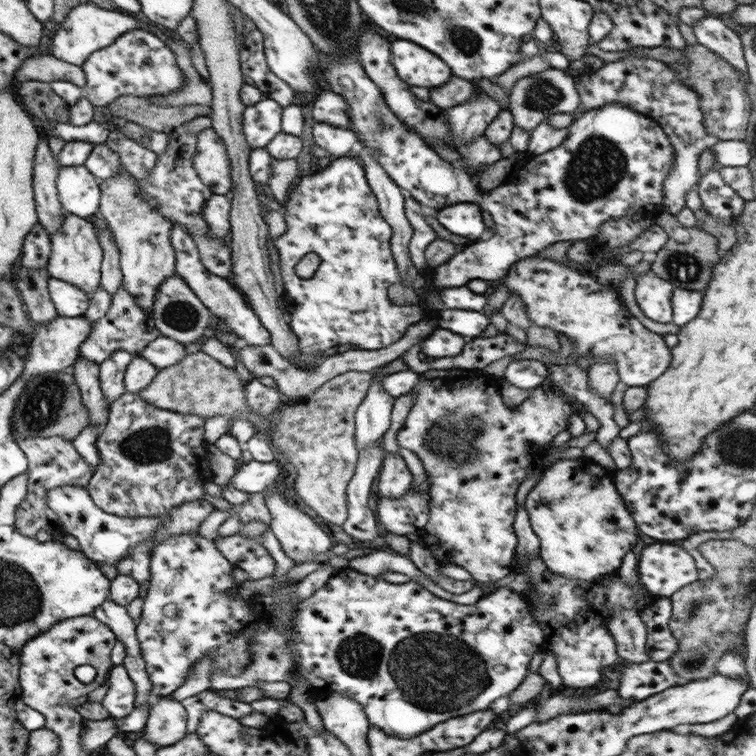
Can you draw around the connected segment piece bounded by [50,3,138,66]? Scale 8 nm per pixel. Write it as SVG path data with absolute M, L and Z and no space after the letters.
M83 3L72 8L67 20L51 30L51 54L64 62L82 66L93 52L114 44L118 37L135 28L138 28L138 22L126 12L109 11L91 3Z

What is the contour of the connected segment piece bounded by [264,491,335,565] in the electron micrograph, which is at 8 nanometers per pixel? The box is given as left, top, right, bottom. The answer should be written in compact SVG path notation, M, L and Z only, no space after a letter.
M276 491L272 494L264 495L264 502L271 516L270 531L280 541L282 550L296 562L296 565L313 561L316 554L325 553L334 547L335 541L331 534L322 530L308 514L299 510L298 506L282 492Z

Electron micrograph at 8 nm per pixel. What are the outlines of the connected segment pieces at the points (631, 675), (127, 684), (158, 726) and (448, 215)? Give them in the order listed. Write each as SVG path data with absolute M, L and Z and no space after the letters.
M668 661L629 663L620 673L622 679L618 689L619 697L632 702L678 686L678 681L681 680Z
M123 664L115 665L107 677L106 684L108 691L101 700L106 710L115 719L128 716L136 706L138 692L135 690L135 682L132 682L127 667Z
M159 696L149 709L143 737L158 747L170 746L187 735L187 710L181 701Z
M459 202L438 210L437 219L452 234L467 238L469 244L476 244L487 227L481 211L477 204Z

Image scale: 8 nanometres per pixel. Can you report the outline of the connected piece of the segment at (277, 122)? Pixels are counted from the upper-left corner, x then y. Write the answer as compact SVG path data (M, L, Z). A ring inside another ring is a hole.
M264 98L243 112L243 134L252 149L265 148L280 132L283 107Z

